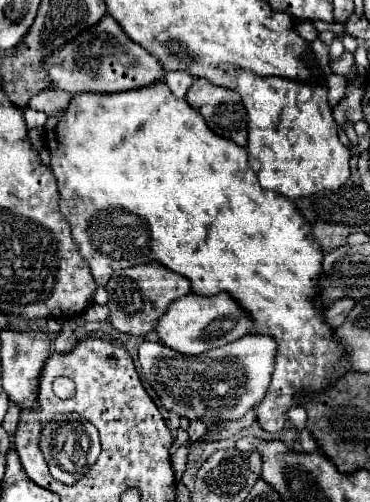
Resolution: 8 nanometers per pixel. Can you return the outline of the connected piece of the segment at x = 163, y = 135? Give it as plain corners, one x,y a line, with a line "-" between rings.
163,81
143,87
141,91
123,91
123,93
115,93
115,95
85,93
85,95
73,97
69,109
63,115
59,115
59,119
53,117
49,121
47,131
49,131
47,147
51,151
51,169
57,177
57,185
59,185
59,193
61,193
59,207
61,207
61,213
69,219
73,239
77,241
83,259
89,263
97,285
105,285
109,281
109,277
113,275
113,271
143,265
143,263
159,263
171,271
187,277
191,283
191,291
197,295
207,297
207,295
215,295
215,293
229,293
253,321
251,333
269,335
277,341
275,371
273,371
273,377
269,383
269,391
265,393
263,403
253,407
261,429
265,429
269,433
279,433
285,427
287,411
291,407
301,405
299,401
295,401
297,393
305,391
309,397
313,397
319,391
329,389
337,379
341,379
349,371
347,349
343,347
343,343
339,343
335,339
335,329
329,327
323,319
325,305
321,303
321,285
319,285
319,277
323,271
321,269
323,251
321,251
321,247
317,247
317,241
313,239
313,233
309,231
309,223
305,223
305,219
301,219
301,213
293,207
293,203
287,197
273,193
273,191
263,191
261,185
257,183
255,173
247,165
247,151
241,149
237,143
227,141
227,139
219,137
217,133
213,133
207,127
201,113
197,109
189,107
189,103
185,99
173,97
173,93
169,91
169,87

